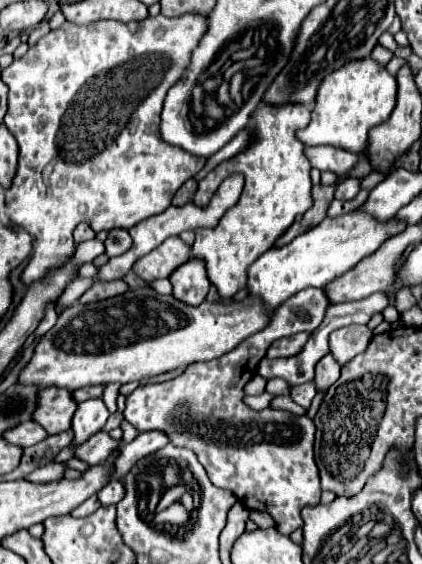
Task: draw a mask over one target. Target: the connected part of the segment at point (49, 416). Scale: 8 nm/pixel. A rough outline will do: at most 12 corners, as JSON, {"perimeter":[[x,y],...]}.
{"perimeter":[[69,390],[37,394],[33,420],[49,435],[71,428],[77,404]]}

